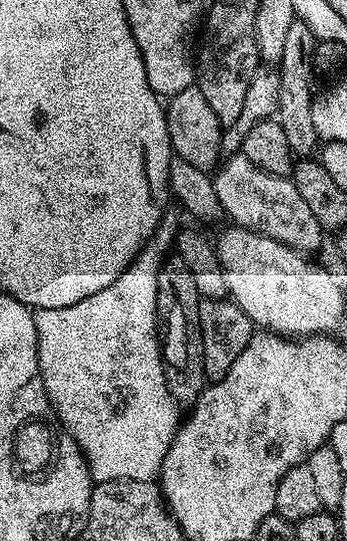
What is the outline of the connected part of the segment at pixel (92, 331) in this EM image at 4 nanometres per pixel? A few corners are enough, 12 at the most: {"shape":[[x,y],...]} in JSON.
{"shape":[[163,214],[108,289],[34,311],[42,384],[95,484],[153,480]]}

